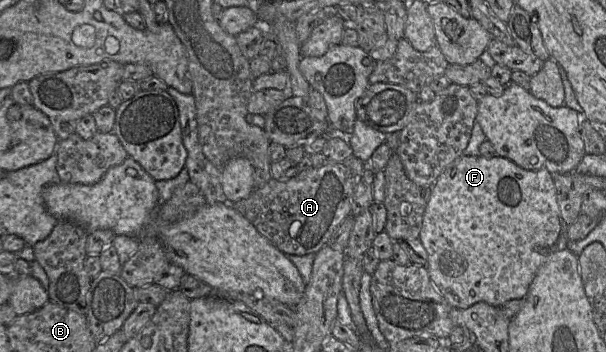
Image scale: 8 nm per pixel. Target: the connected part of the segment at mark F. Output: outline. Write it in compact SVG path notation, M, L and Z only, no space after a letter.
M461 155L436 179L432 186L431 194L423 215L422 227L418 239L427 252L426 268L433 285L437 291L454 308L465 309L478 302L486 302L494 307L500 307L512 299L524 299L538 269L551 253L567 246L567 225L563 220L557 202L556 188L552 173L546 168L540 170L526 170L513 161L498 155L493 156L470 156Z

